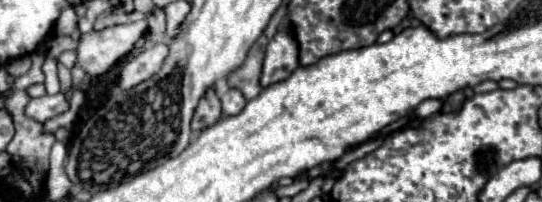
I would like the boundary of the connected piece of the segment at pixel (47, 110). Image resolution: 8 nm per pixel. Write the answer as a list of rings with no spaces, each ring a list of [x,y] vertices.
[[[62,92],[54,94],[54,96],[40,96],[40,98],[32,98],[28,102],[28,108],[24,112],[28,112],[28,118],[34,118],[38,122],[44,122],[48,118],[54,118],[56,114],[64,112],[68,108],[68,102],[64,98]]]

